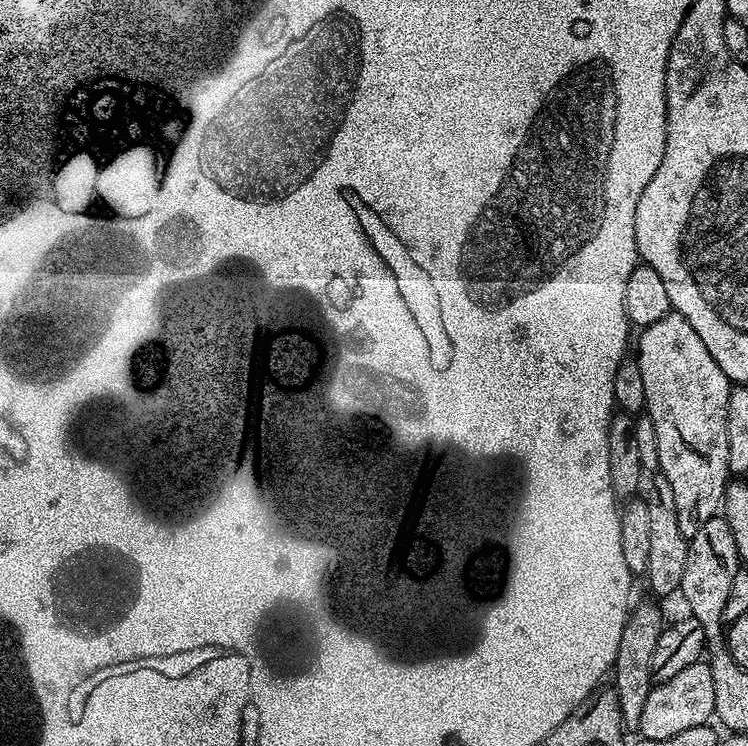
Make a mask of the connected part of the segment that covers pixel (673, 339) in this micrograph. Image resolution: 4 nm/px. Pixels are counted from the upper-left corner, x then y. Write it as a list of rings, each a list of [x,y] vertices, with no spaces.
[[[676,311],[666,318],[646,326],[640,333],[638,359],[642,370],[642,386],[646,390],[646,414],[654,422],[654,434],[658,437],[659,475],[670,482],[674,490],[674,503],[678,506],[678,526],[682,534],[691,538],[702,530],[709,518],[721,511],[724,502],[724,487],[728,485],[728,447],[726,446],[726,410],[730,381],[728,375],[710,358],[710,350],[702,346],[702,338],[694,326],[686,322]]]

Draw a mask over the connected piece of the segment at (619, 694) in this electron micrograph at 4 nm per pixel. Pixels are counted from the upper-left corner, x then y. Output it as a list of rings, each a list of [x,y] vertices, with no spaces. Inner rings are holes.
[[[640,604],[631,609],[628,619],[624,622],[622,638],[618,646],[616,663],[610,673],[611,679],[616,679],[614,691],[620,707],[620,719],[623,727],[636,730],[640,727],[642,709],[646,706],[646,698],[650,694],[652,685],[652,663],[654,662],[654,646],[658,646],[658,638],[664,633],[666,619],[660,613],[656,604]]]

